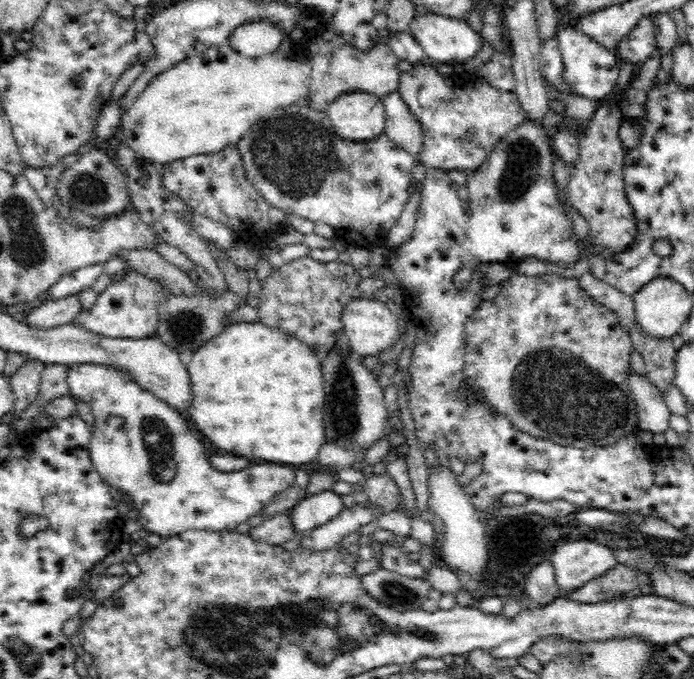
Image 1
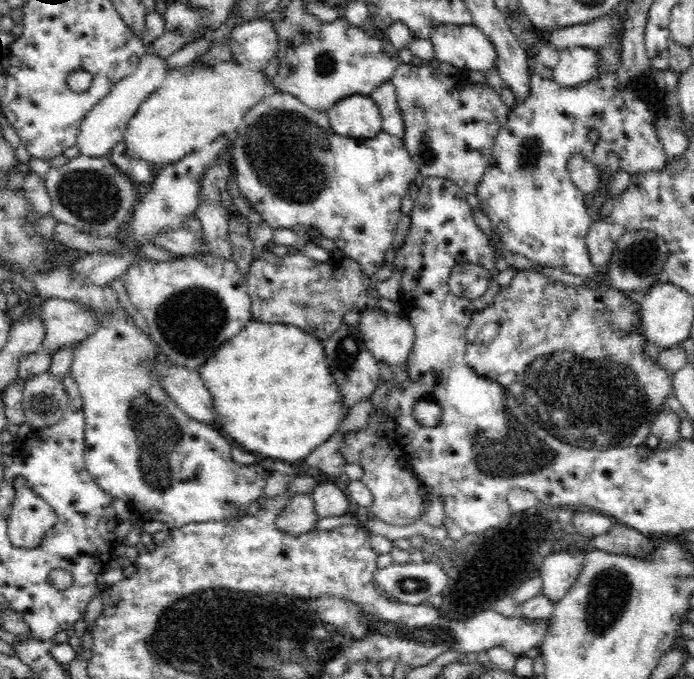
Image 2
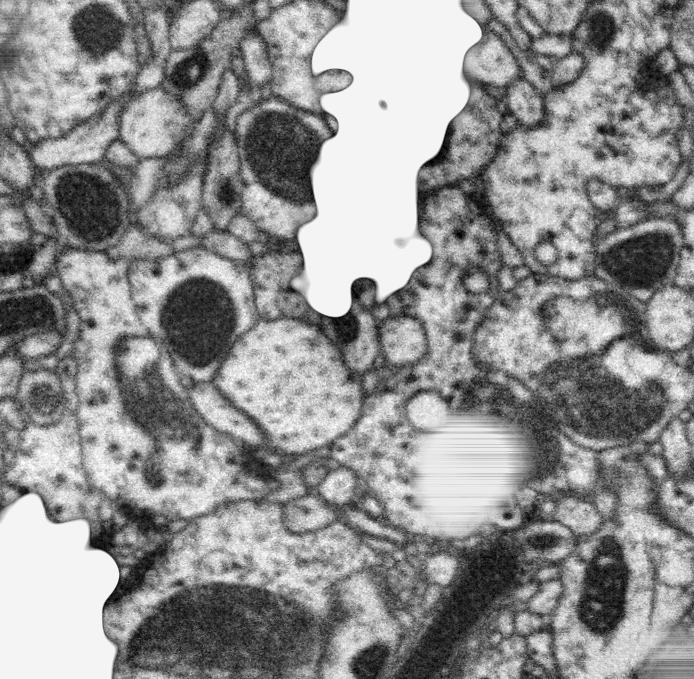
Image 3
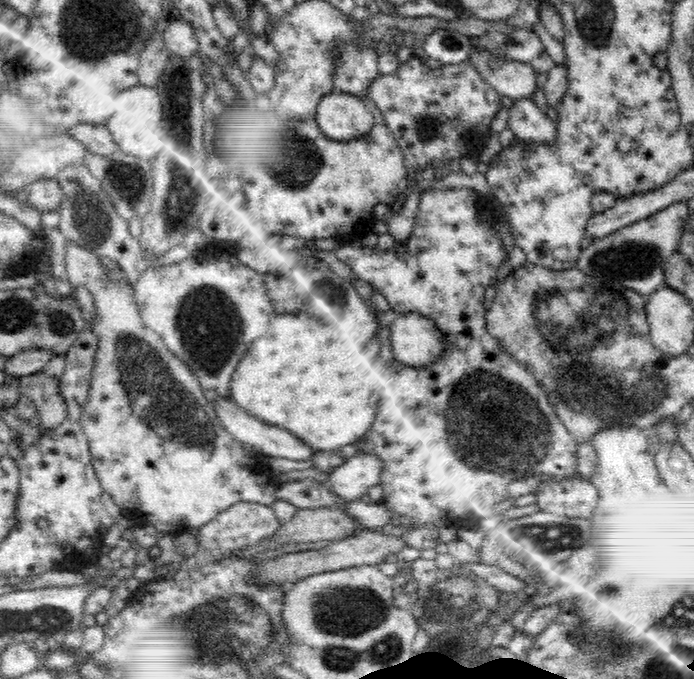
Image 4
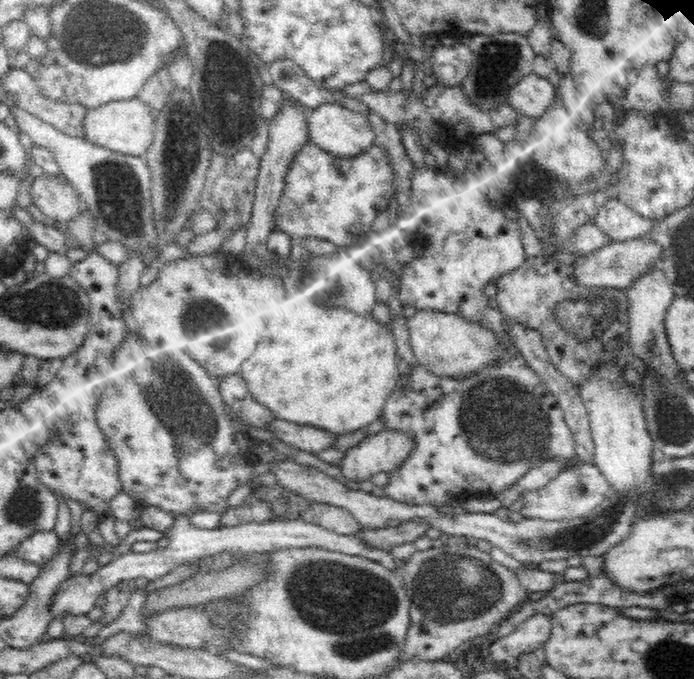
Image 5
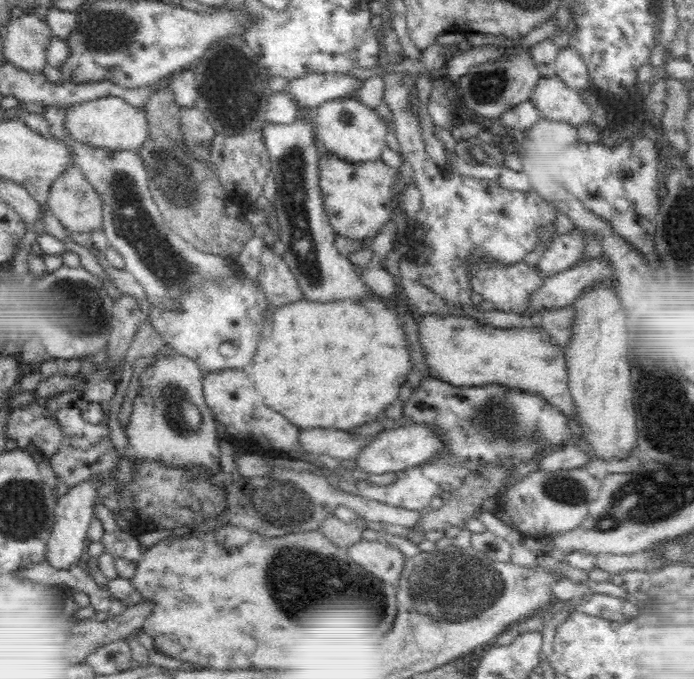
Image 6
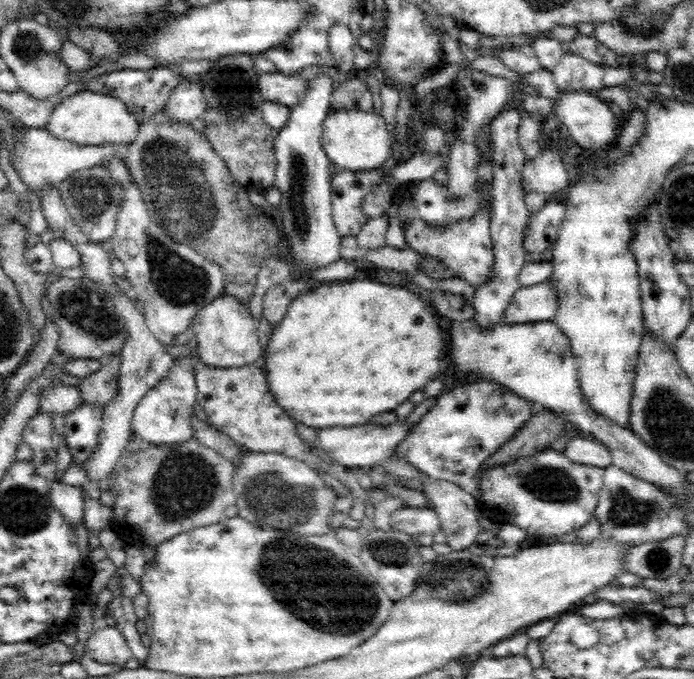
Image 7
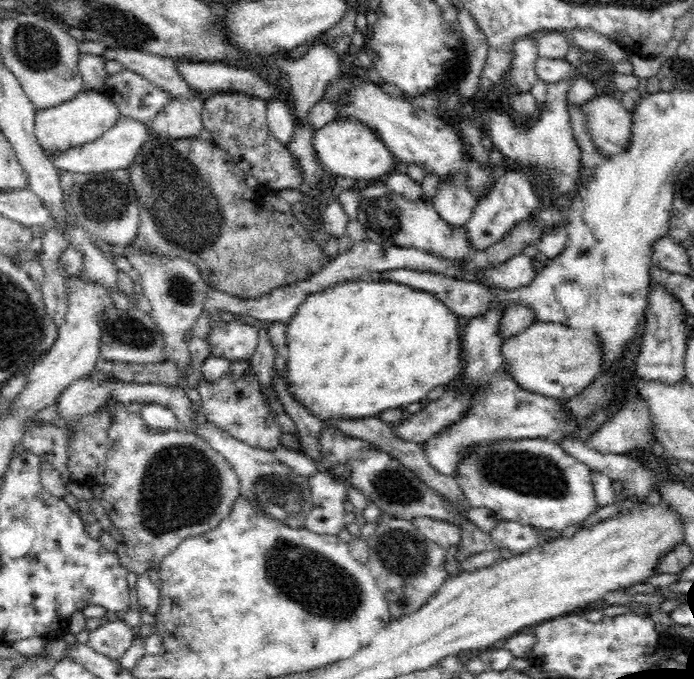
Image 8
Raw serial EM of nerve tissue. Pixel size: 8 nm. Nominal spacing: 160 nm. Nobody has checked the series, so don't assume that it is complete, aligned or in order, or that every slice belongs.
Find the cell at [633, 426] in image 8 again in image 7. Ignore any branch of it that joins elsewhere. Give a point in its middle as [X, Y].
[586, 451]

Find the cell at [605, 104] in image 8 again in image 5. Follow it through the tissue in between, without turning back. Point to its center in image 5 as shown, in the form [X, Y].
[533, 95]

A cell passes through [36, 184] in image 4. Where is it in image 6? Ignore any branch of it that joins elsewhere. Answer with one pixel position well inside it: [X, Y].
[71, 198]

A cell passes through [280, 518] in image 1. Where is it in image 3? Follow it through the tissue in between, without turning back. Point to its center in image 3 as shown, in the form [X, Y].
[307, 514]

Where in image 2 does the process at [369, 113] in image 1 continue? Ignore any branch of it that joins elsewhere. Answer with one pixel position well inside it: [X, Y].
[357, 117]

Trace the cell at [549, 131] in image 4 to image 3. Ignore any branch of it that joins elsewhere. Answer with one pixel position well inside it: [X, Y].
[523, 101]

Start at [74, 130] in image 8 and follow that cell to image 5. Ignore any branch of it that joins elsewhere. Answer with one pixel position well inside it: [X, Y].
[126, 128]

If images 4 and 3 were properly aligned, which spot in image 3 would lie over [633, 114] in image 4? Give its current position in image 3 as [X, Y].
[637, 118]

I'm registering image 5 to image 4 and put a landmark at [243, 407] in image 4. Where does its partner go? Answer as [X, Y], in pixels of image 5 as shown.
[245, 399]

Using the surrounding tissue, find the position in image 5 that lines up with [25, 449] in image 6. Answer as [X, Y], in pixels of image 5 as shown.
[29, 443]

